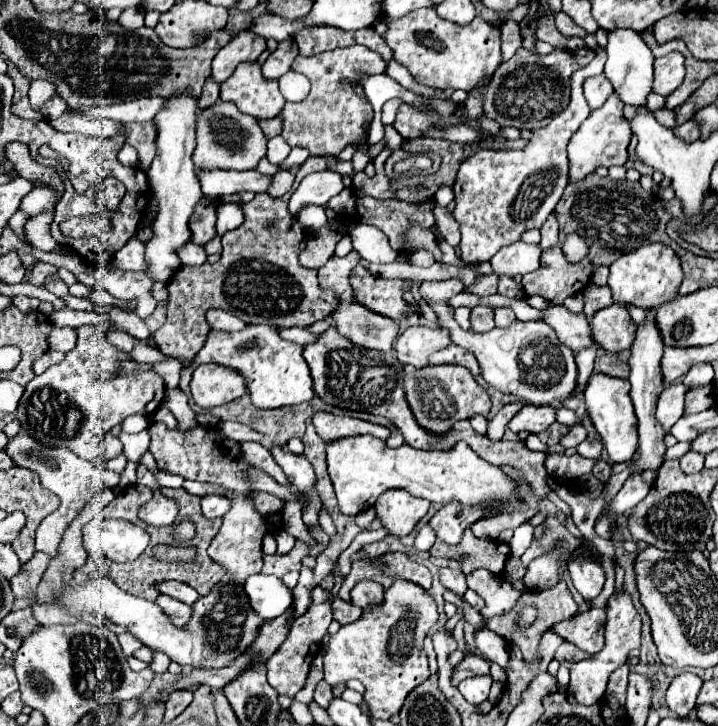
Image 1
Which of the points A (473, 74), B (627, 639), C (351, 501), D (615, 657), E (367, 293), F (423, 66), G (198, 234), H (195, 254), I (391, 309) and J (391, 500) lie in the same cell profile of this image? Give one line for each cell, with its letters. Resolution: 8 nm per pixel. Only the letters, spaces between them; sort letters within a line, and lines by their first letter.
A F
B D
C
E I
G
H
J

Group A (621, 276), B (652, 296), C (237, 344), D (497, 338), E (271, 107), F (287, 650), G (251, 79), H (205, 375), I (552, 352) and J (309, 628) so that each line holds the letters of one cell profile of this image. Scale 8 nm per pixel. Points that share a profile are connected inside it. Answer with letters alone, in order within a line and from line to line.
A B
C
D I
E G
F J
H

